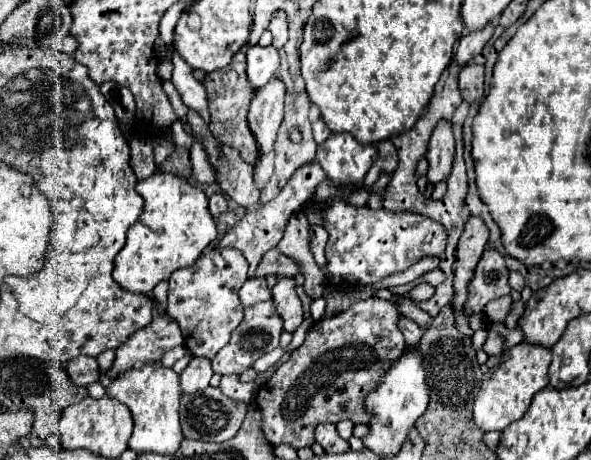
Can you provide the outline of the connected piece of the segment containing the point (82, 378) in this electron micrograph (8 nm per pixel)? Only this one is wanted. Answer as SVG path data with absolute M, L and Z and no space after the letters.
M78 356L78 358L70 360L66 372L70 374L70 380L76 386L84 386L84 388L98 382L98 378L100 378L98 362L96 362L96 358L90 358L90 356Z

